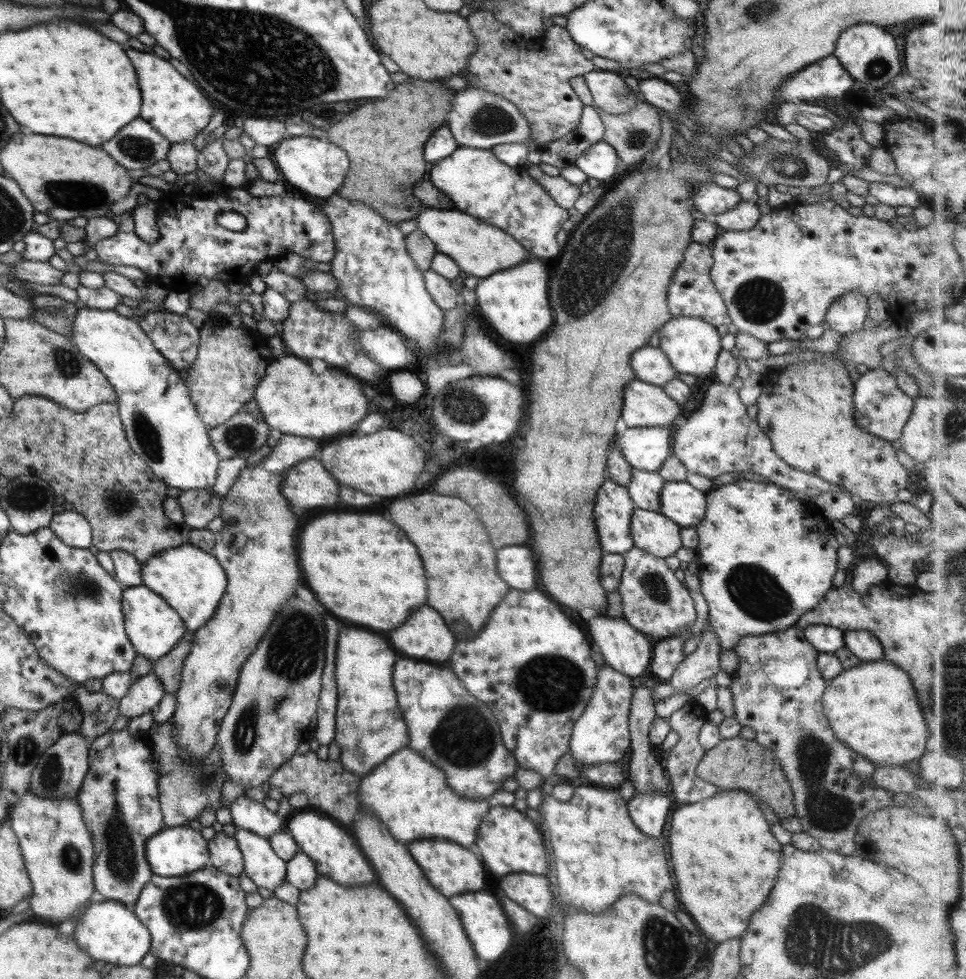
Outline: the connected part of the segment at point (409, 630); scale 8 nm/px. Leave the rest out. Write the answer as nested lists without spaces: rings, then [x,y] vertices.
[[[421,606],[399,628],[395,628],[389,634],[389,642],[405,656],[431,662],[439,660],[439,664],[448,661],[455,644],[453,634],[447,630],[441,616],[427,606]]]

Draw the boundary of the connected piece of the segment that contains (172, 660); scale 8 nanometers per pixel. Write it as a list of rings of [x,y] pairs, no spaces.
[[[189,630],[177,641],[177,644],[171,650],[157,661],[152,662],[153,674],[157,675],[165,694],[174,693],[181,682],[181,667],[183,661],[189,654],[192,642],[194,641],[194,633]]]

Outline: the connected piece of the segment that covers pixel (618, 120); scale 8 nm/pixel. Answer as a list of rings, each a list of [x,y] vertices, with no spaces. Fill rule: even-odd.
[[[637,93],[635,95],[638,100],[635,100],[633,108],[623,116],[613,116],[613,114],[607,114],[603,110],[596,109],[604,127],[602,140],[614,148],[616,155],[624,166],[638,164],[644,159],[644,155],[652,153],[660,135],[660,120],[657,110],[643,101]]]

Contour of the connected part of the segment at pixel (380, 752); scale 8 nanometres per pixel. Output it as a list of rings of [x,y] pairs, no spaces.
[[[339,628],[335,648],[337,714],[334,740],[339,747],[341,766],[360,777],[369,774],[399,748],[407,746],[407,730],[391,686],[393,664],[395,652],[385,640],[355,628]]]

